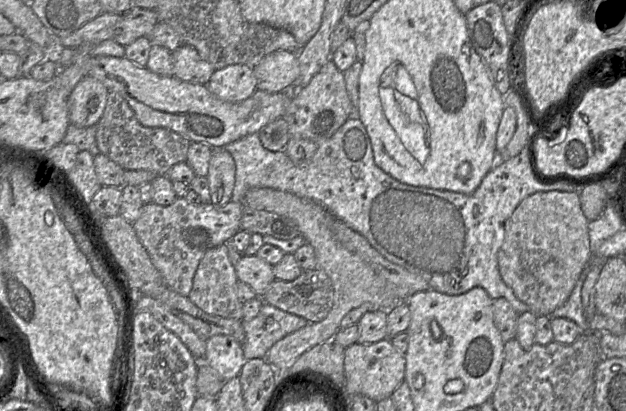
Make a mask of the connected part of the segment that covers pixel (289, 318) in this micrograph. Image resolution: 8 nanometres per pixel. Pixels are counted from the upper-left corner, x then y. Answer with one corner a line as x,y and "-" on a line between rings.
263,303
252,320
241,320
245,339
242,344
245,360
263,359
267,351
279,340
310,324
297,315

